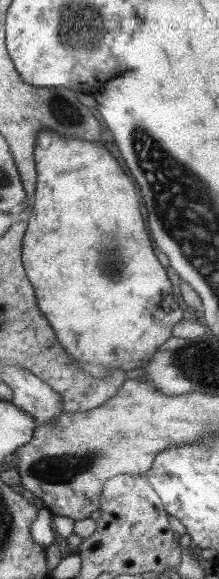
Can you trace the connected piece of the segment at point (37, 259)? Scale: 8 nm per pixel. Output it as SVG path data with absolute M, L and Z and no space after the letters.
M53 130L38 133L36 147L34 148L34 158L37 167L36 191L34 197L30 200L31 207L24 216L27 220L27 228L22 236L21 263L32 289L36 306L40 313L46 318L48 324L53 329L54 335L64 352L86 372L94 378L106 376L112 368L128 371L144 366L150 356L154 355L166 340L173 335L174 324L184 319L186 316L183 305L172 295L170 281L166 279L166 273L158 259L154 257L152 243L146 233L146 225L140 213L140 195L134 189L134 183L128 179L128 175L118 167L114 157L108 155L108 151L90 141L80 140L78 138L66 138L56 134Z

